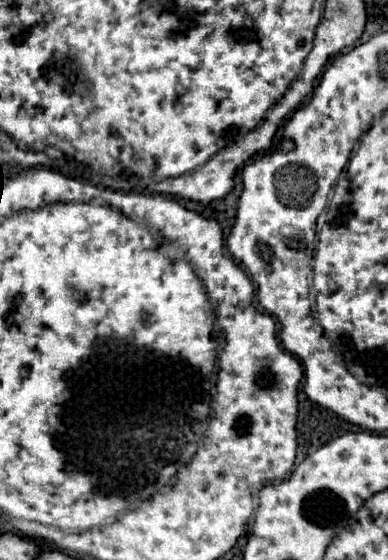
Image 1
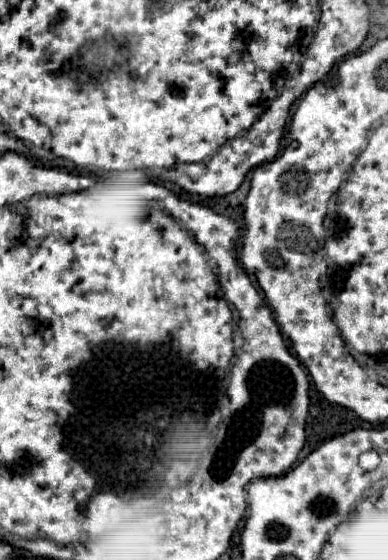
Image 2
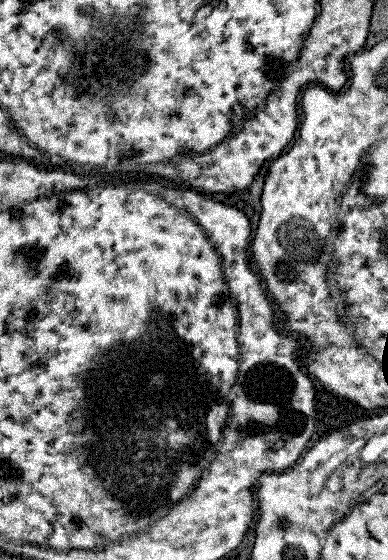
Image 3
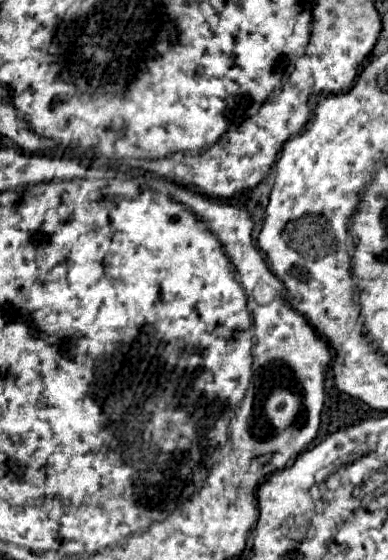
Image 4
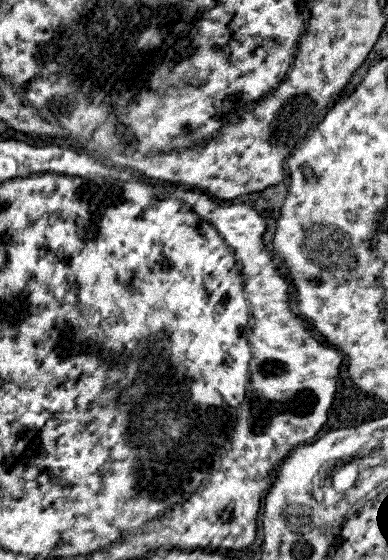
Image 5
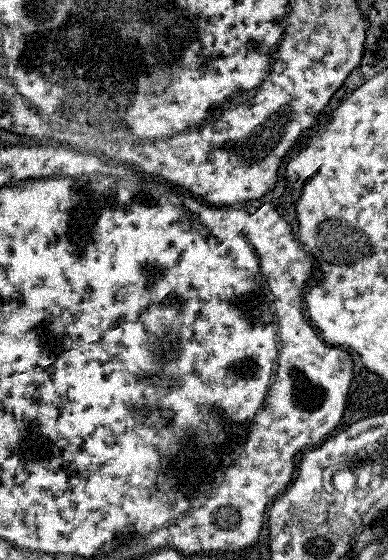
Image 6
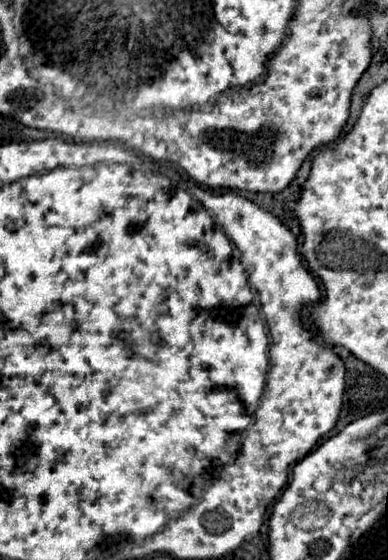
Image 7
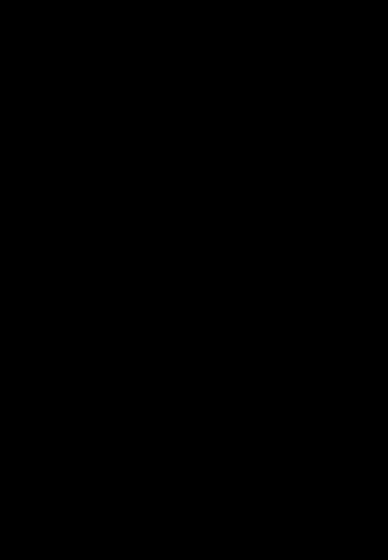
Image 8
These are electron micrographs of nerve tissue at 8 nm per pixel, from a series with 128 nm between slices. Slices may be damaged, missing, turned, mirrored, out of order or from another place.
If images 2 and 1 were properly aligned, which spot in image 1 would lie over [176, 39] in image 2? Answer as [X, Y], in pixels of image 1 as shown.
[172, 38]

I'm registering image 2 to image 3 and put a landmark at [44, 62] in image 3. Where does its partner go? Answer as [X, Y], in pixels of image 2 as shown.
[42, 59]

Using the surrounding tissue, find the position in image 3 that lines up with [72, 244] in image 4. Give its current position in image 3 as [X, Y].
[73, 248]

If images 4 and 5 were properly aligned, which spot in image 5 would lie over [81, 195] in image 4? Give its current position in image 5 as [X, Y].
[83, 195]

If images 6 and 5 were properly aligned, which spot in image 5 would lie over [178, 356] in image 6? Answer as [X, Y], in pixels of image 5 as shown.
[168, 356]

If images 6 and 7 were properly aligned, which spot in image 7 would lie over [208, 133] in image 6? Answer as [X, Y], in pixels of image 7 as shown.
[218, 123]

